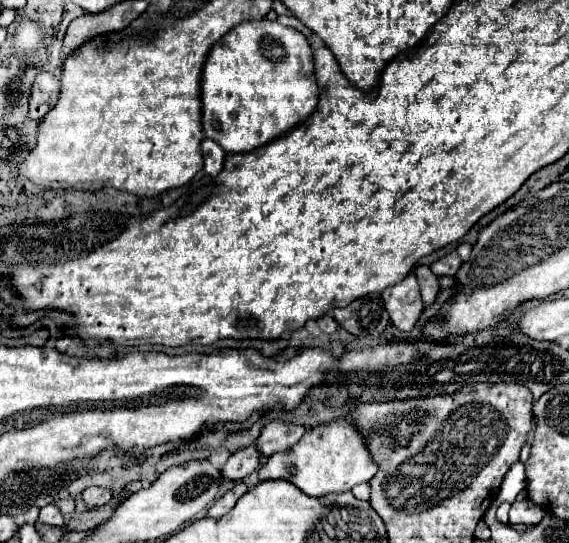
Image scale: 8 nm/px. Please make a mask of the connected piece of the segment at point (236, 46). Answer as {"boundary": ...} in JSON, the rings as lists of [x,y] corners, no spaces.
{"boundary":[[[278,21],[240,23],[220,43],[216,43],[202,71],[202,127],[204,135],[214,139],[228,153],[254,151],[304,123],[316,111],[318,83],[314,77],[312,47],[302,33],[284,27]]]}

